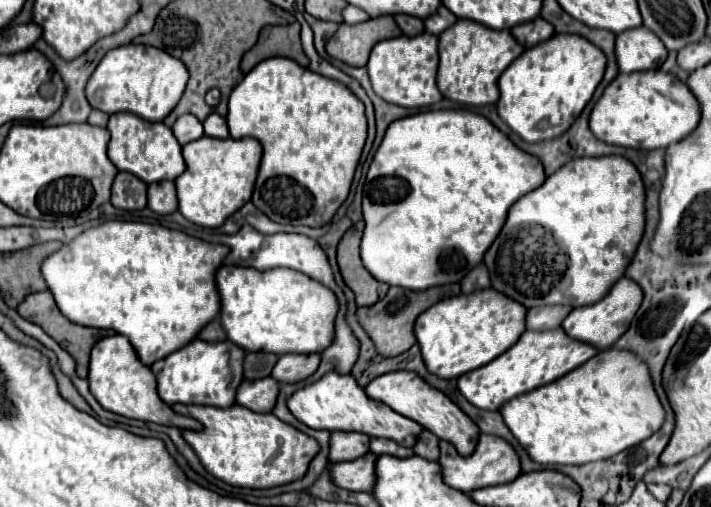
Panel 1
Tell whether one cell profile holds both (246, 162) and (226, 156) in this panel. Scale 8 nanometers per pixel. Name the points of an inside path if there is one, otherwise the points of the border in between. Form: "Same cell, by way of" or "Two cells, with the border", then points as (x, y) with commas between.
Same cell, by way of (236, 159)

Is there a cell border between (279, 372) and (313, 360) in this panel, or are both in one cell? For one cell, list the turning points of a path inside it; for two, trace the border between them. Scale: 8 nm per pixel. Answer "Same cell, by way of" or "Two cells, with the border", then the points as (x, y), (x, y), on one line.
Same cell, by way of (288, 376)

